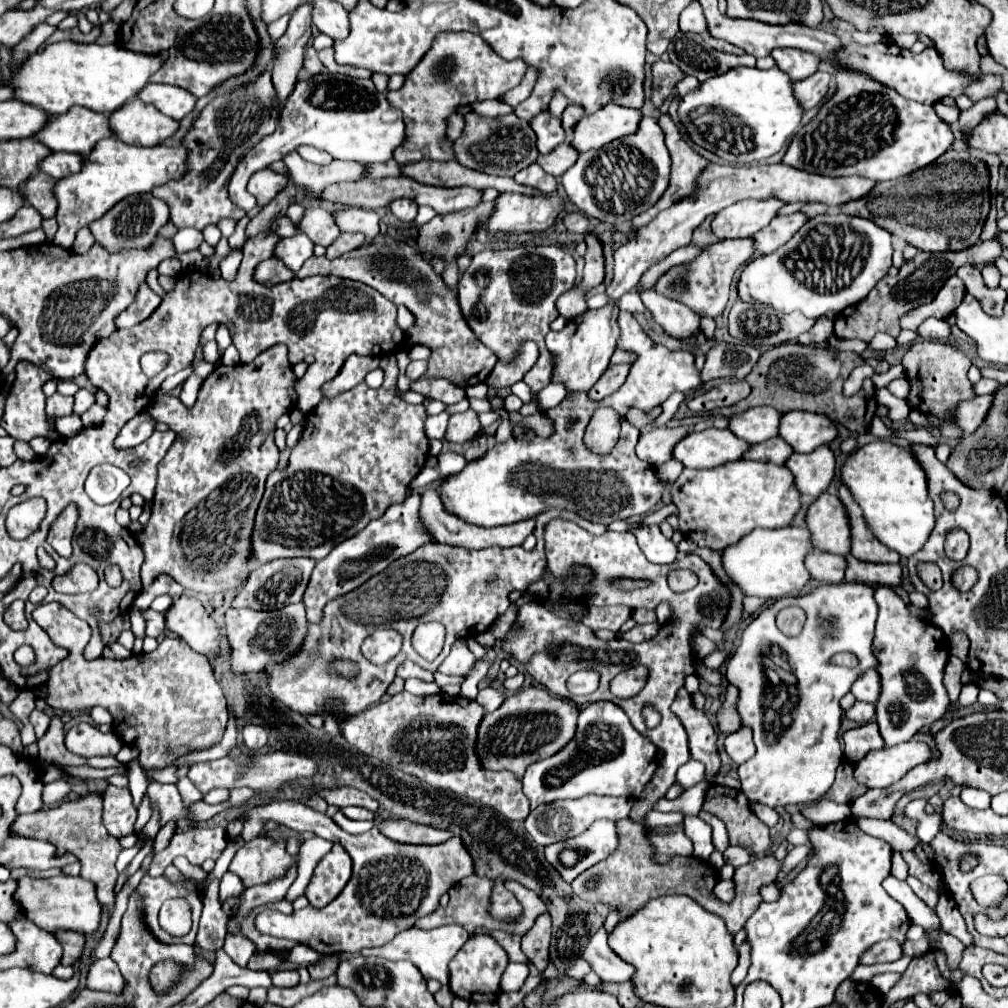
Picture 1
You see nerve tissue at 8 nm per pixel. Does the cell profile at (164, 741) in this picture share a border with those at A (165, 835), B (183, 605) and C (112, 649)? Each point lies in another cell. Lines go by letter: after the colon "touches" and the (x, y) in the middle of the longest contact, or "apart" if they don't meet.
A: apart
B: touches (193, 649)
C: touches (116, 659)

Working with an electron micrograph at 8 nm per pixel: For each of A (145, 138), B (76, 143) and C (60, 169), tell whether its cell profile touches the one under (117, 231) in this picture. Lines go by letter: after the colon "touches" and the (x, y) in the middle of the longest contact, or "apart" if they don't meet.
A: apart
B: apart
C: apart

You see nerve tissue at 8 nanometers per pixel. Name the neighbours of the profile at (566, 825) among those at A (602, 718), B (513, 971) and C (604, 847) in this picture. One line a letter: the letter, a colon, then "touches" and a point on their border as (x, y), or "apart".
A: touches (584, 796)
B: apart
C: touches (593, 823)

